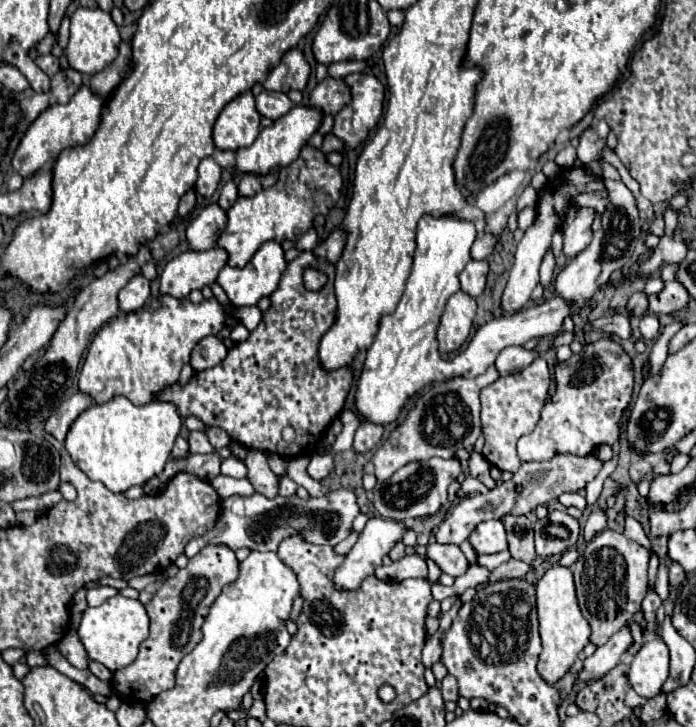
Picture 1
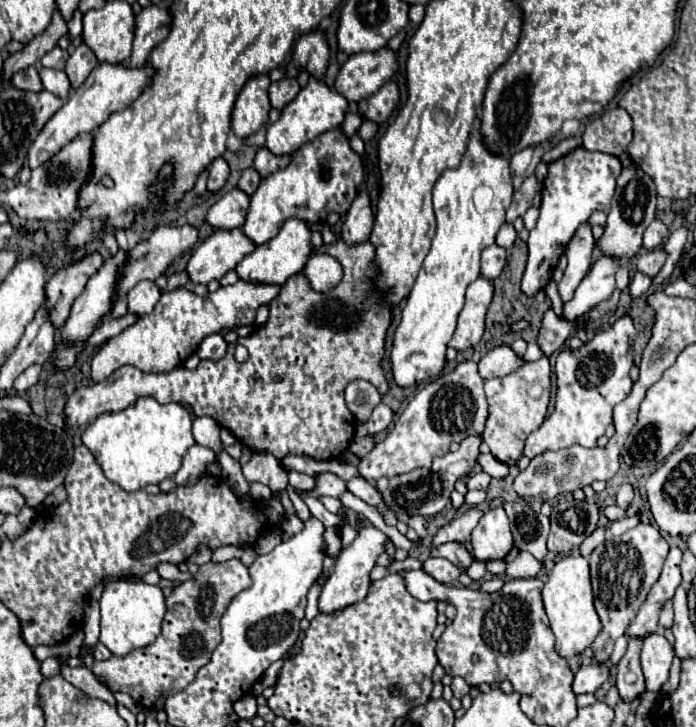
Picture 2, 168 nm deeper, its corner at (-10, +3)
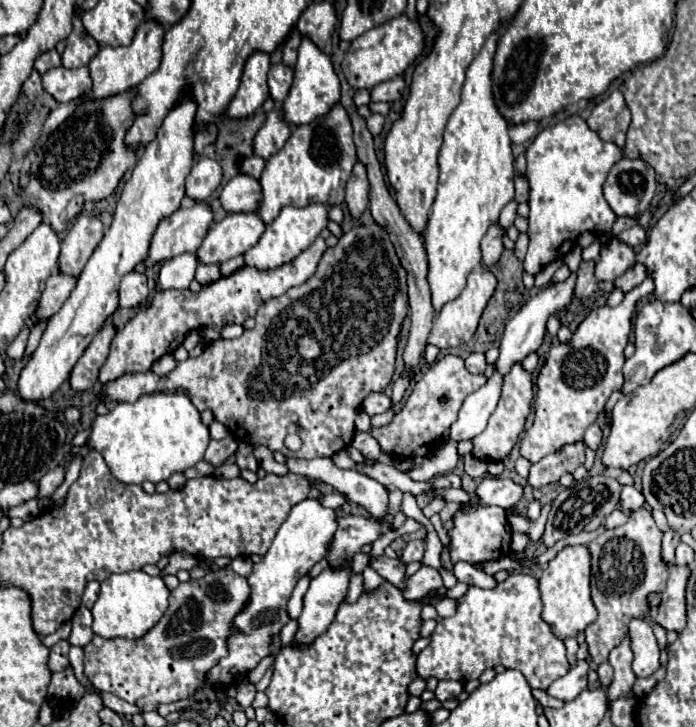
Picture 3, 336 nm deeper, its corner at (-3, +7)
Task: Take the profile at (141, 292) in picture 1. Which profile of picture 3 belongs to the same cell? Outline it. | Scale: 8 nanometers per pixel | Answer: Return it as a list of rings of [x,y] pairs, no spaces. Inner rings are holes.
[[[130,271],[120,283],[120,307],[126,307],[126,309],[140,307],[146,299],[148,299],[146,277],[142,273]]]

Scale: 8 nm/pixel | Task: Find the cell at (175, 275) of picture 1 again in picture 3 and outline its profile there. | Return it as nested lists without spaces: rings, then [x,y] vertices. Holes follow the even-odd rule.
[[[230,213],[220,223],[214,223],[196,251],[202,265],[224,263],[242,255],[258,243],[266,225],[256,213]]]

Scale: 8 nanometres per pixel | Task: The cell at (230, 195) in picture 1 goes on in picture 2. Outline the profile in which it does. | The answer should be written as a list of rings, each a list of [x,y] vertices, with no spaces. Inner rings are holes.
[[[249,167],[249,169],[243,171],[243,175],[241,175],[241,179],[239,179],[239,189],[243,189],[247,195],[253,195],[255,189],[259,187],[261,179],[263,179],[263,177],[257,173],[257,169],[255,169],[255,167]]]

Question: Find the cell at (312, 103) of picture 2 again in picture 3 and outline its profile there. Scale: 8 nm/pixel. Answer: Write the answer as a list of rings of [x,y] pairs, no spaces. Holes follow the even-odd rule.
[[[302,39],[298,49],[298,61],[294,67],[294,83],[290,87],[288,97],[282,103],[282,117],[290,125],[306,125],[316,117],[330,113],[330,109],[340,101],[340,81],[332,69],[330,55],[320,51],[310,39]]]

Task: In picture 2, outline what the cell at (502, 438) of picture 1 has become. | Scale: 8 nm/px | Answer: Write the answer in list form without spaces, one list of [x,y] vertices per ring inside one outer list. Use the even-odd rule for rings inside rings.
[[[547,357],[525,363],[523,369],[515,369],[505,377],[485,381],[485,395],[489,401],[489,417],[483,431],[483,441],[489,445],[491,455],[505,465],[515,465],[523,453],[525,439],[529,433],[539,429],[545,419],[551,389],[551,365]]]

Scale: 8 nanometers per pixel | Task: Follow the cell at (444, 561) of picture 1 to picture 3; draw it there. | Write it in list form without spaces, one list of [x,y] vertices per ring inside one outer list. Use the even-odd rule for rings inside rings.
[[[422,565],[412,577],[408,577],[408,589],[404,589],[404,597],[408,597],[410,601],[420,601],[440,585],[442,585],[440,571],[434,567]]]

